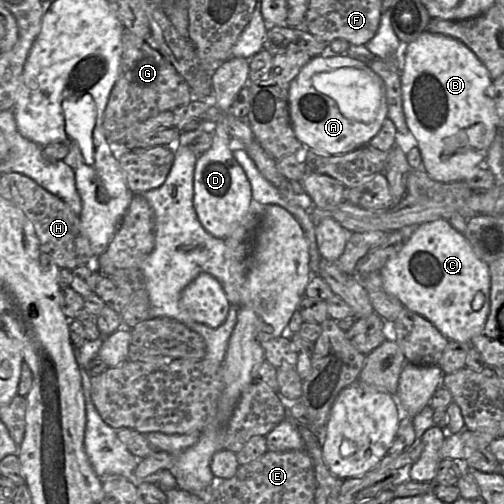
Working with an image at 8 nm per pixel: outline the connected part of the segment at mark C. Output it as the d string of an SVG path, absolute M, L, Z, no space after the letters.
M438 219L431 222L424 223L415 228L414 233L410 239L406 242L403 248L396 254L395 257L390 259L385 266L380 270L380 274L383 281L383 287L385 291L396 297L402 302L406 309L419 314L428 319L434 326L445 336L447 339L462 342L471 343L472 338L478 335L484 328L490 312L490 291L491 291L491 276L489 271L489 265L482 261L474 252L472 246L466 239L463 233L458 232L448 220Z

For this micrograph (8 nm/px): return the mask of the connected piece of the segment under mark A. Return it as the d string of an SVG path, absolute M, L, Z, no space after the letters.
M347 54L316 56L289 87L292 128L302 145L323 155L339 155L369 145L388 117L386 87L371 67Z

